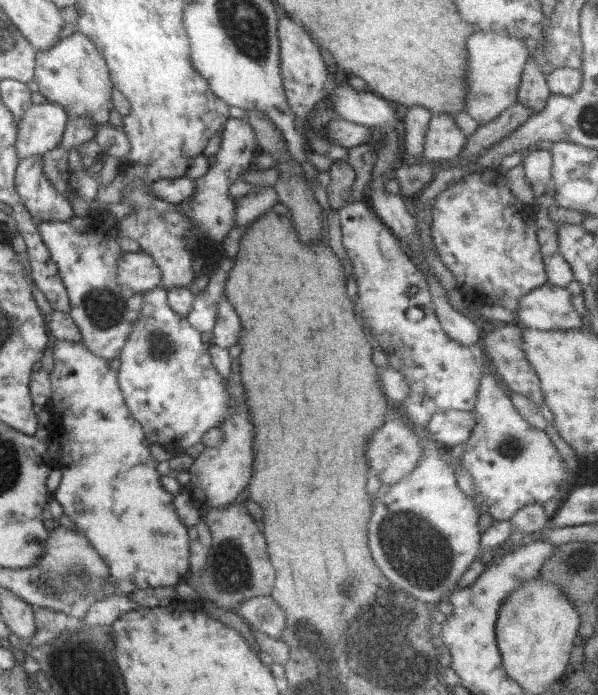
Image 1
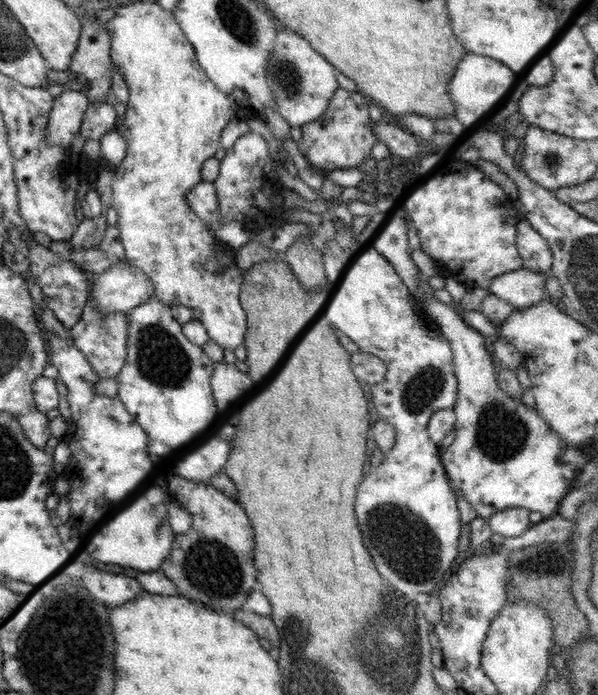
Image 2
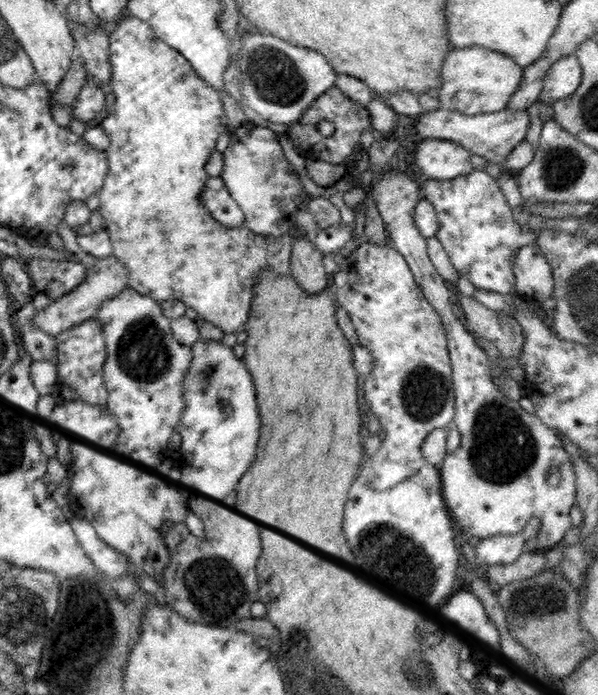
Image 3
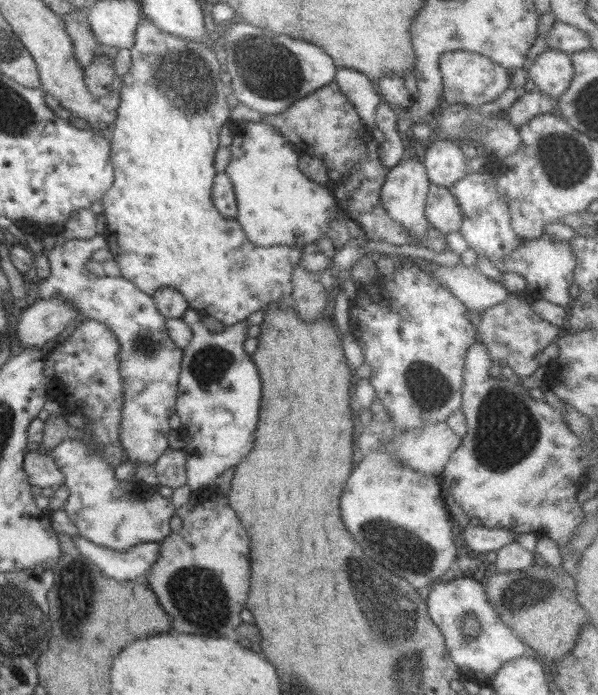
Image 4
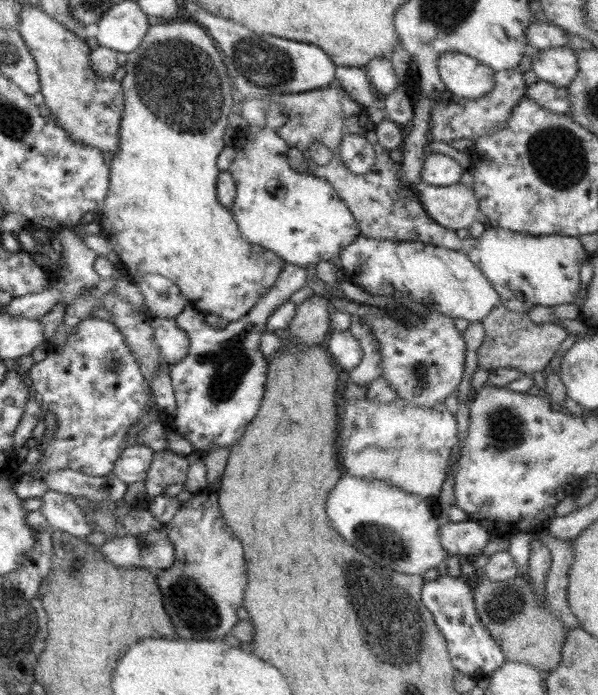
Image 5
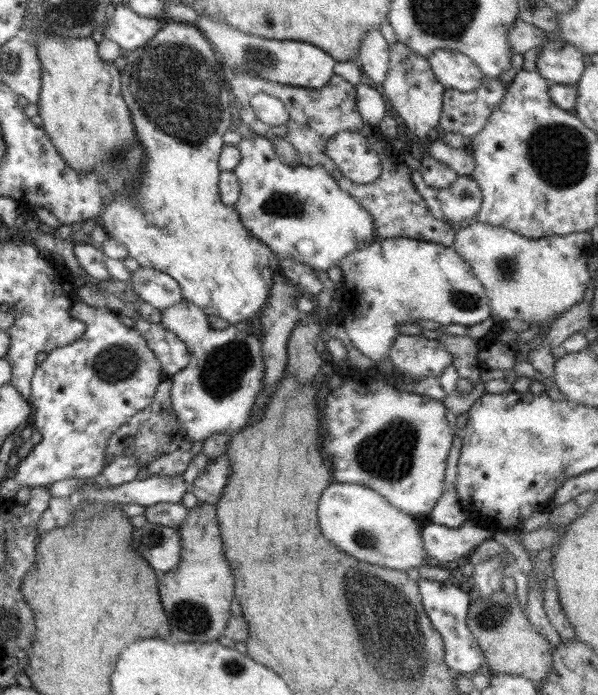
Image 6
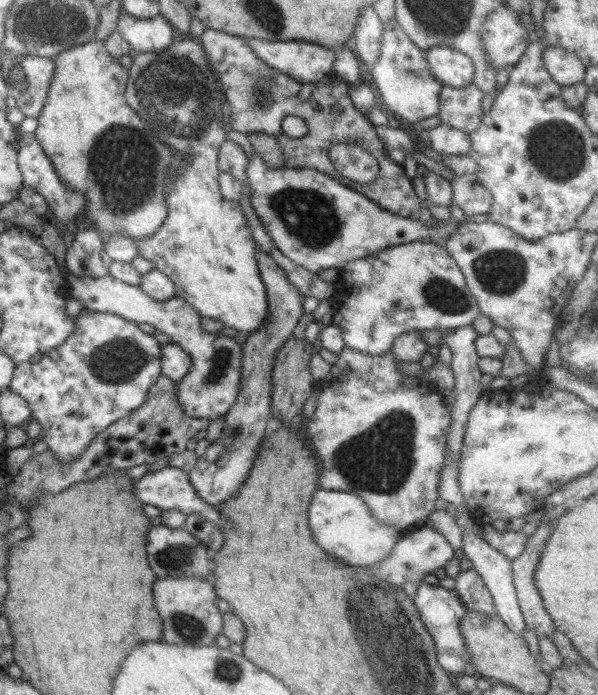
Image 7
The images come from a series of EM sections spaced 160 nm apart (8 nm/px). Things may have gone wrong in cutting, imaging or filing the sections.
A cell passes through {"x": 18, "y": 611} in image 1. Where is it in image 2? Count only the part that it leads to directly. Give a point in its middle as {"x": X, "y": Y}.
{"x": 0, "y": 602}

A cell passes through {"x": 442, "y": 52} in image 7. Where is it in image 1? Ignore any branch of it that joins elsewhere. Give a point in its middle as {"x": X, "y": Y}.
{"x": 496, "y": 63}

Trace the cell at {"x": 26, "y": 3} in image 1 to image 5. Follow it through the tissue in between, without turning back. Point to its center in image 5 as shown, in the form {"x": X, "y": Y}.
{"x": 89, "y": 109}

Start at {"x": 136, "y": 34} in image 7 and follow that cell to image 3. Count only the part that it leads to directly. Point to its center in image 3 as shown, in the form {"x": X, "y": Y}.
{"x": 106, "y": 3}

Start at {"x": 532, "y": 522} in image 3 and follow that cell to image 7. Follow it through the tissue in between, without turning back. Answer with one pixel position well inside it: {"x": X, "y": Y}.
{"x": 422, "y": 552}

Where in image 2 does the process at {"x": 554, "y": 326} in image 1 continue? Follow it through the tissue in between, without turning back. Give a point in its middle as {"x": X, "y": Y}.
{"x": 521, "y": 288}

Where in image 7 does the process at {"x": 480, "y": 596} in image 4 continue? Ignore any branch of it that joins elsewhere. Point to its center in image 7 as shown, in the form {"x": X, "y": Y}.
{"x": 439, "y": 610}

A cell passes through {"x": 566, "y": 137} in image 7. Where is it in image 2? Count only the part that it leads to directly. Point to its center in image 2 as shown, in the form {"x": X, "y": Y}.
{"x": 554, "y": 162}

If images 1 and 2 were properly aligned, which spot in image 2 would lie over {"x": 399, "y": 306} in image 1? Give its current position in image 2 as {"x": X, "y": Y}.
{"x": 380, "y": 305}

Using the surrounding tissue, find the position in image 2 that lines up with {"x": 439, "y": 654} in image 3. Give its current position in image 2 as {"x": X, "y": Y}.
{"x": 417, "y": 668}

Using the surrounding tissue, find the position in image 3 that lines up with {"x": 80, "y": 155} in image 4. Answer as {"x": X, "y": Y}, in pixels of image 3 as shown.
{"x": 74, "y": 160}

